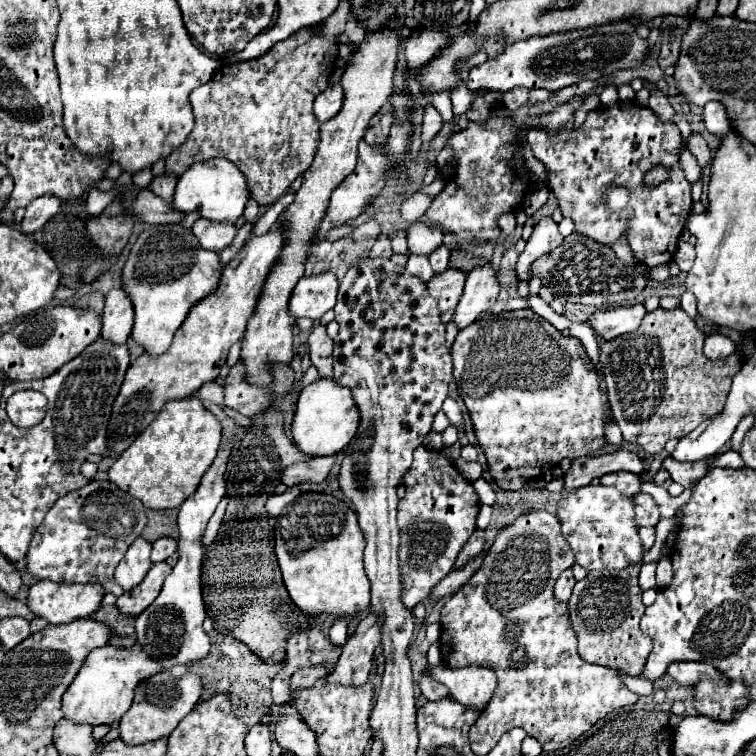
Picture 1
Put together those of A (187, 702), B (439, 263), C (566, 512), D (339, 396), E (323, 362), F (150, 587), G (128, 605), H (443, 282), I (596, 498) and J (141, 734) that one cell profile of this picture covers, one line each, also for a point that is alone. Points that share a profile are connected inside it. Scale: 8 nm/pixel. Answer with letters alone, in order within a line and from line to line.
A J
B
C I
D
E
F G
H

